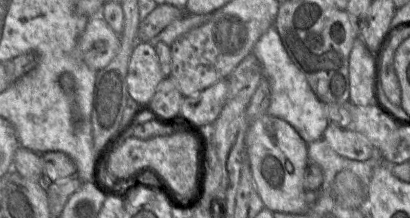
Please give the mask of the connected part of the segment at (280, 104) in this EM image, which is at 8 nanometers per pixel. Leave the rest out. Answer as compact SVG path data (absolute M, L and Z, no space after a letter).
M274 26L260 37L252 52L261 64L262 77L268 80L270 86L267 114L289 123L306 143L322 139L330 123L325 105L318 99L304 74L291 61Z

